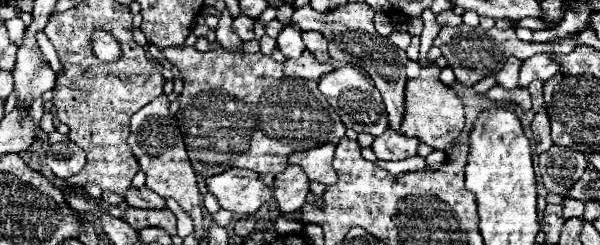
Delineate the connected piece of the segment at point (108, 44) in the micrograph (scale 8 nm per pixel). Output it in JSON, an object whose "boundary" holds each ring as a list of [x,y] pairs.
{"boundary":[[[98,31],[92,35],[92,41],[94,41],[94,53],[98,59],[116,61],[120,57],[120,45],[110,33]]]}

